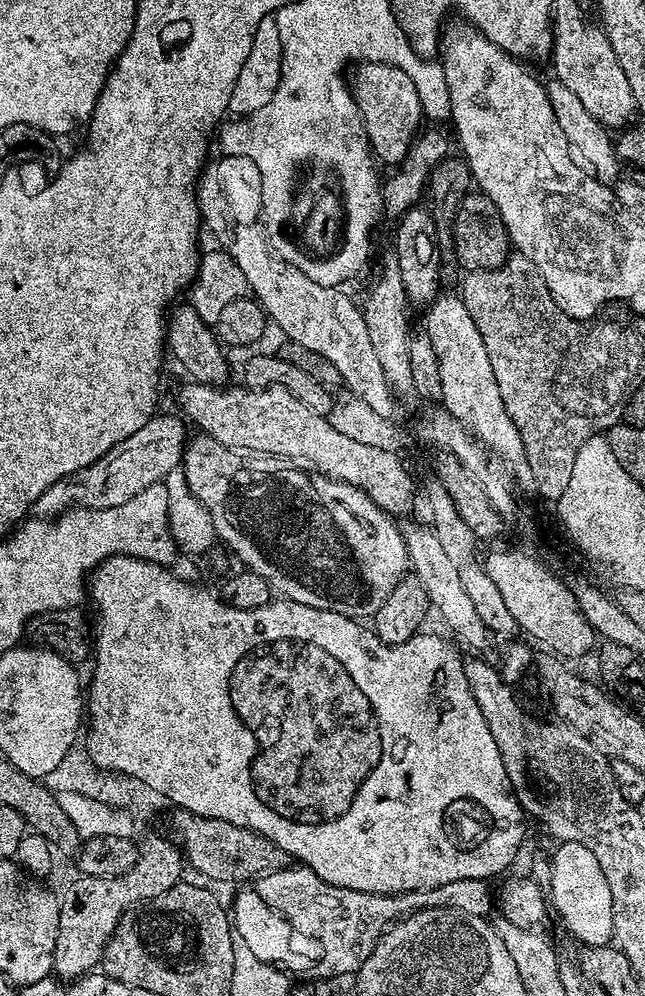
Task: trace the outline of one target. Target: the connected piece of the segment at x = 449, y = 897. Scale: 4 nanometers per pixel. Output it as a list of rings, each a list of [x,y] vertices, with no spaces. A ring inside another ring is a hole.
[[[303,866],[295,867],[284,867],[241,887],[244,889],[236,896],[236,912],[234,908],[234,932],[239,943],[244,943],[249,948],[244,947],[252,958],[279,966],[292,974],[305,972],[316,980],[328,980],[331,976],[351,977],[359,972],[362,962],[370,958],[374,946],[380,941],[380,935],[390,924],[395,924],[409,912],[417,912],[419,908],[457,908],[459,912],[471,916],[487,917],[492,908],[492,892],[488,889],[488,880],[462,878],[458,882],[446,882],[446,886],[425,888],[423,892],[385,894],[339,888],[318,878],[314,870]]]

